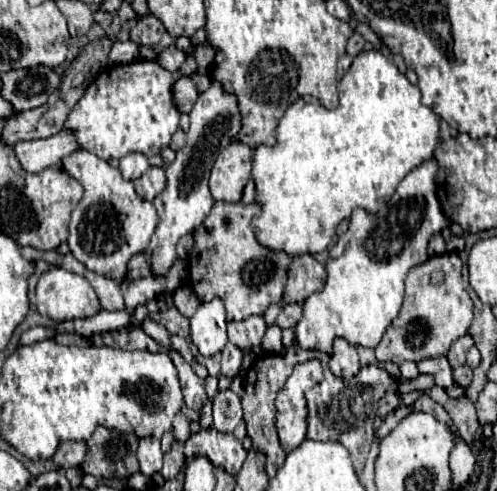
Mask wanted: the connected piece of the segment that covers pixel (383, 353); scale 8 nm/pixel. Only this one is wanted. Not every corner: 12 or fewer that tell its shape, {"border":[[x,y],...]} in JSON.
{"border":[[453,251],[409,271],[377,361],[447,355],[473,321]]}

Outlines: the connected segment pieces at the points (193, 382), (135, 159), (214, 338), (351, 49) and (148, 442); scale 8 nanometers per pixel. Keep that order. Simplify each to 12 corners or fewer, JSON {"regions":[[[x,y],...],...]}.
{"regions":[[[167,349],[185,395],[199,411],[207,403],[205,381],[195,375],[179,351]],[[141,153],[119,159],[123,179],[139,179],[149,161]],[[215,297],[191,317],[191,339],[203,357],[225,347],[225,307]],[[353,33],[347,41],[347,53],[353,57],[363,51],[365,39]],[[155,437],[139,439],[143,475],[161,471],[163,451]]]}

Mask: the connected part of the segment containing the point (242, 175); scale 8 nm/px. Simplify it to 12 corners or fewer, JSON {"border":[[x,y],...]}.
{"border":[[239,141],[217,155],[209,177],[215,201],[241,201],[253,149]]}

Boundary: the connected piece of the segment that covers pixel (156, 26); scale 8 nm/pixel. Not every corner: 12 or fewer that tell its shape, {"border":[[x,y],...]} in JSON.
{"border":[[145,15],[131,29],[135,45],[155,47],[165,33],[163,23]]}

